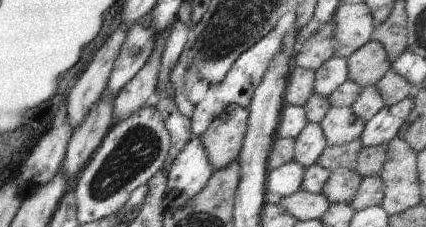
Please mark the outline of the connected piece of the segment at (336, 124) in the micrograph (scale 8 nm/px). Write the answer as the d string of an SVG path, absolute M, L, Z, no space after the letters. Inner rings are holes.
M330 107L320 122L328 146L342 146L359 139L364 126L365 122L352 112L351 107Z

